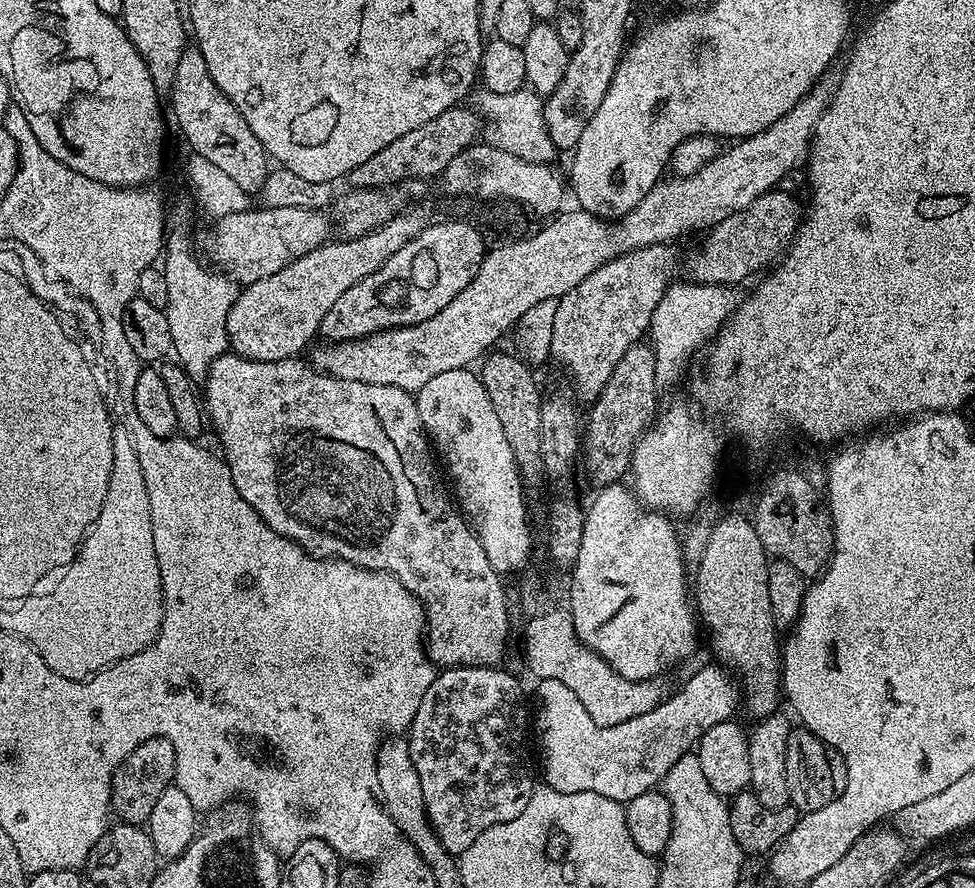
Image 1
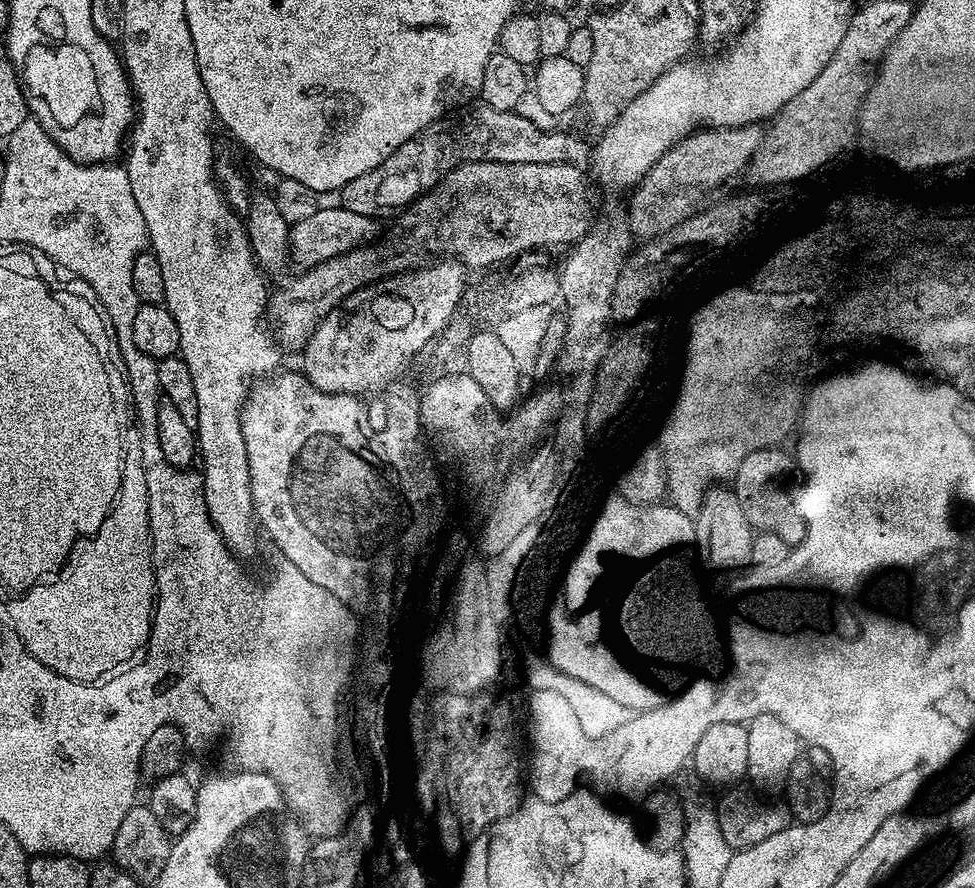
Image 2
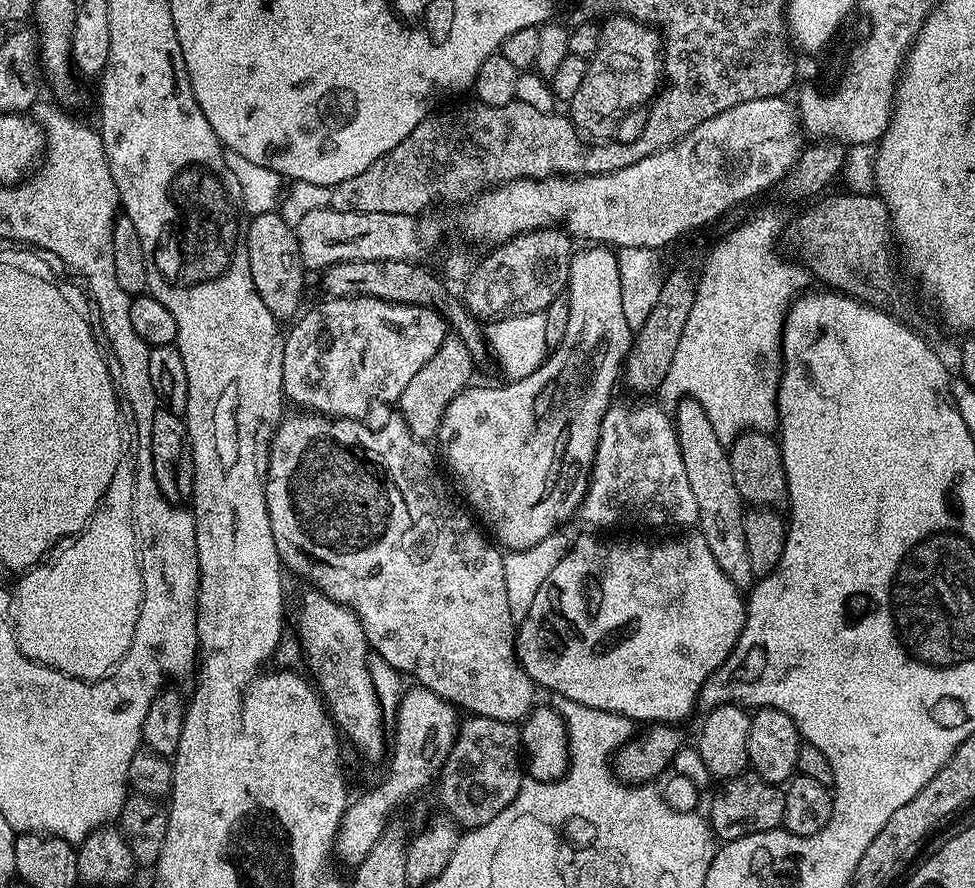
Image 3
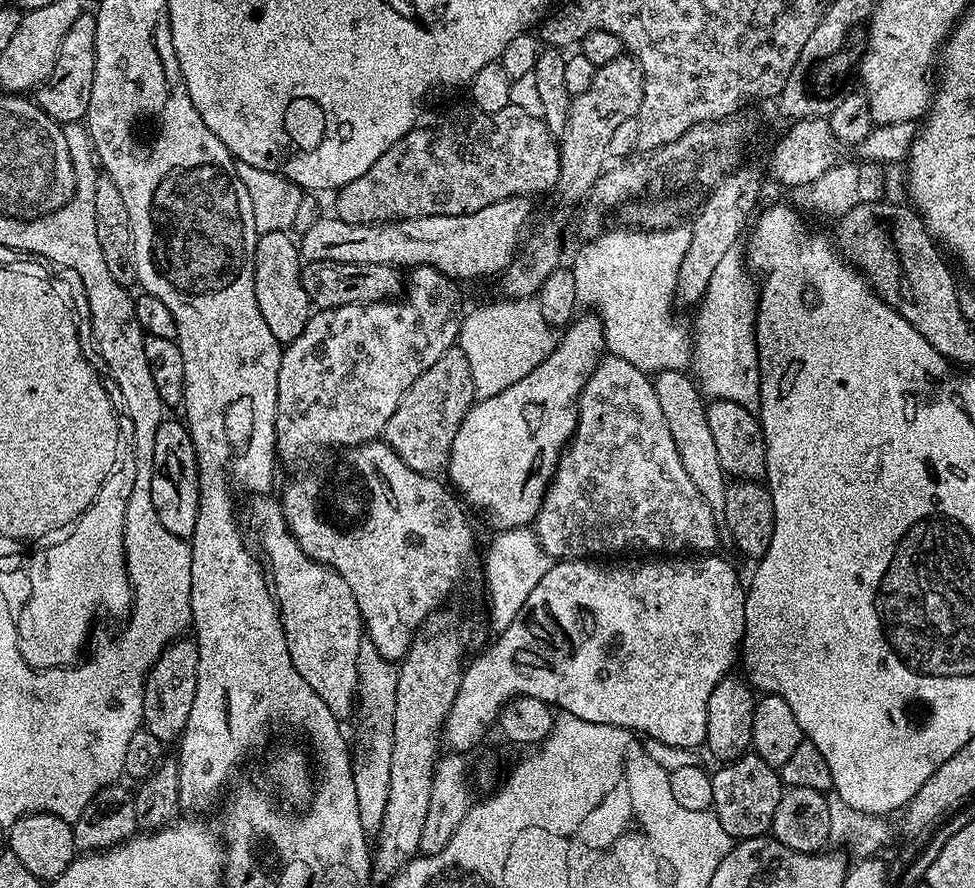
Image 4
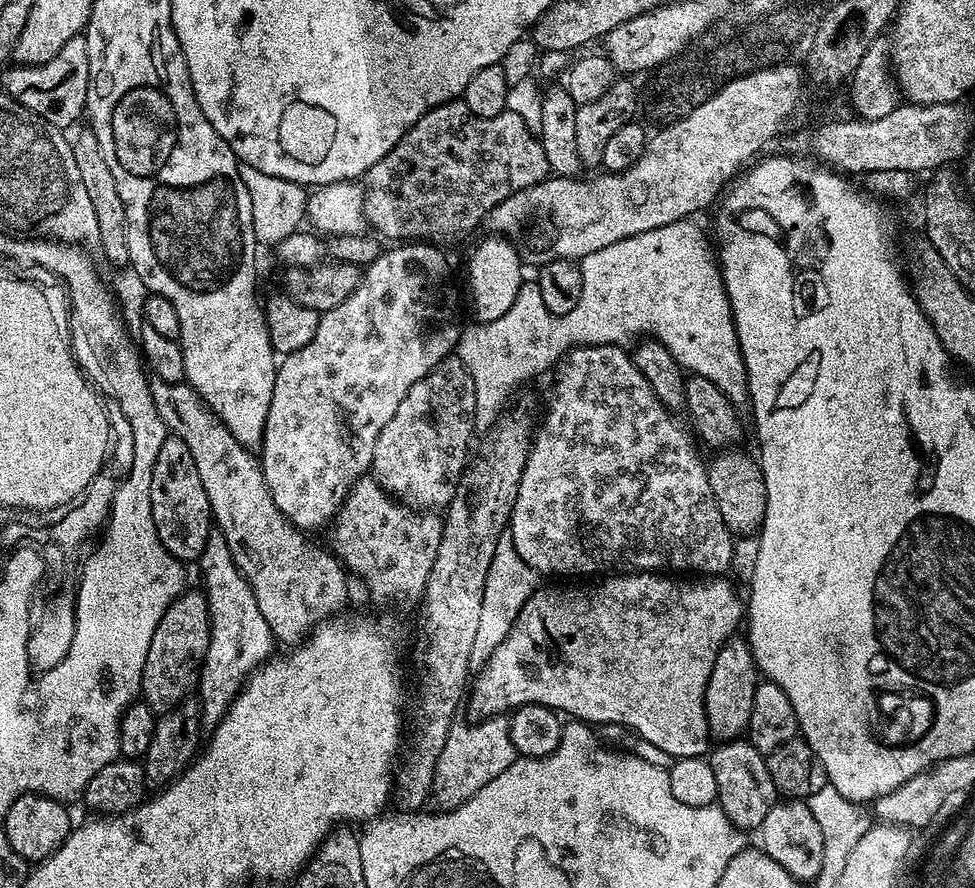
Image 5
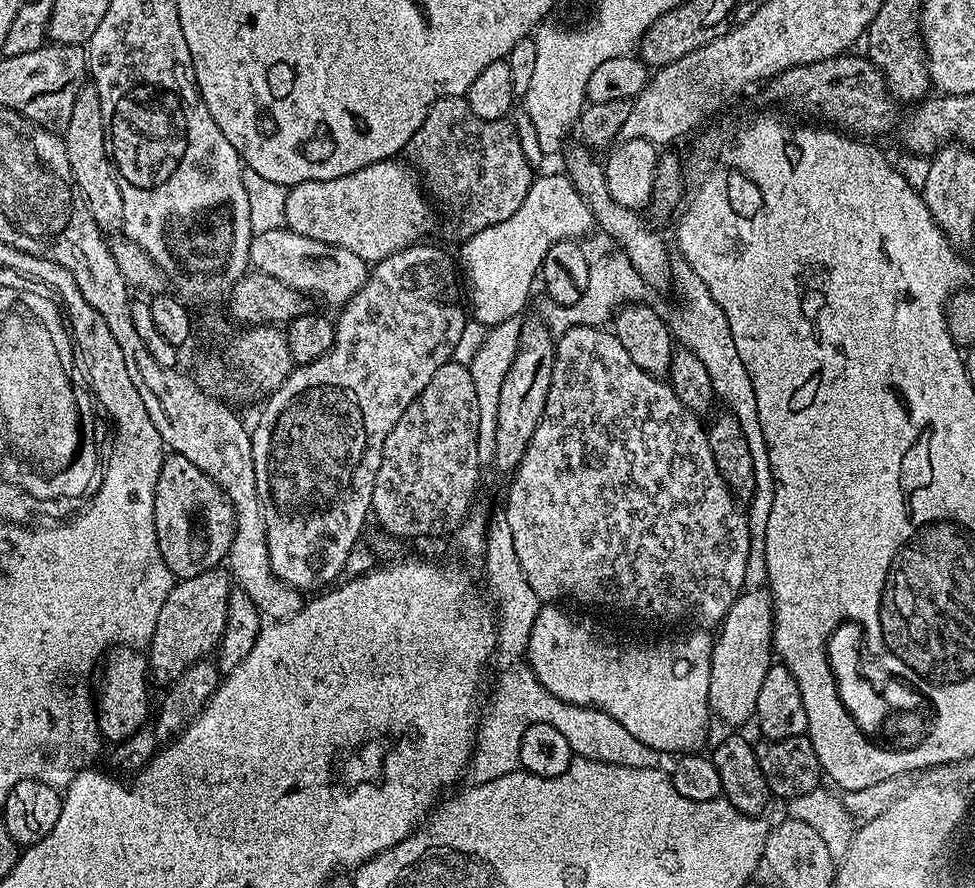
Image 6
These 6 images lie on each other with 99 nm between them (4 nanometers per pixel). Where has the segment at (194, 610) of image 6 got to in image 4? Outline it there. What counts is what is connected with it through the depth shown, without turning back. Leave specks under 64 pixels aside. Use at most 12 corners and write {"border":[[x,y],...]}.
{"border":[[195,639],[164,648],[144,679],[142,728],[179,741],[198,686]]}

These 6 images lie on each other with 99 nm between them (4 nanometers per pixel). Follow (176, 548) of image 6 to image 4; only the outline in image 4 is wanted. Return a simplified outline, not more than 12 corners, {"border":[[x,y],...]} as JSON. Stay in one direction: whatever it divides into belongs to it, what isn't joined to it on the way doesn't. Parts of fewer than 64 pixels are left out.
{"border":[[187,423],[154,434],[152,501],[175,536],[191,537],[200,471]]}

